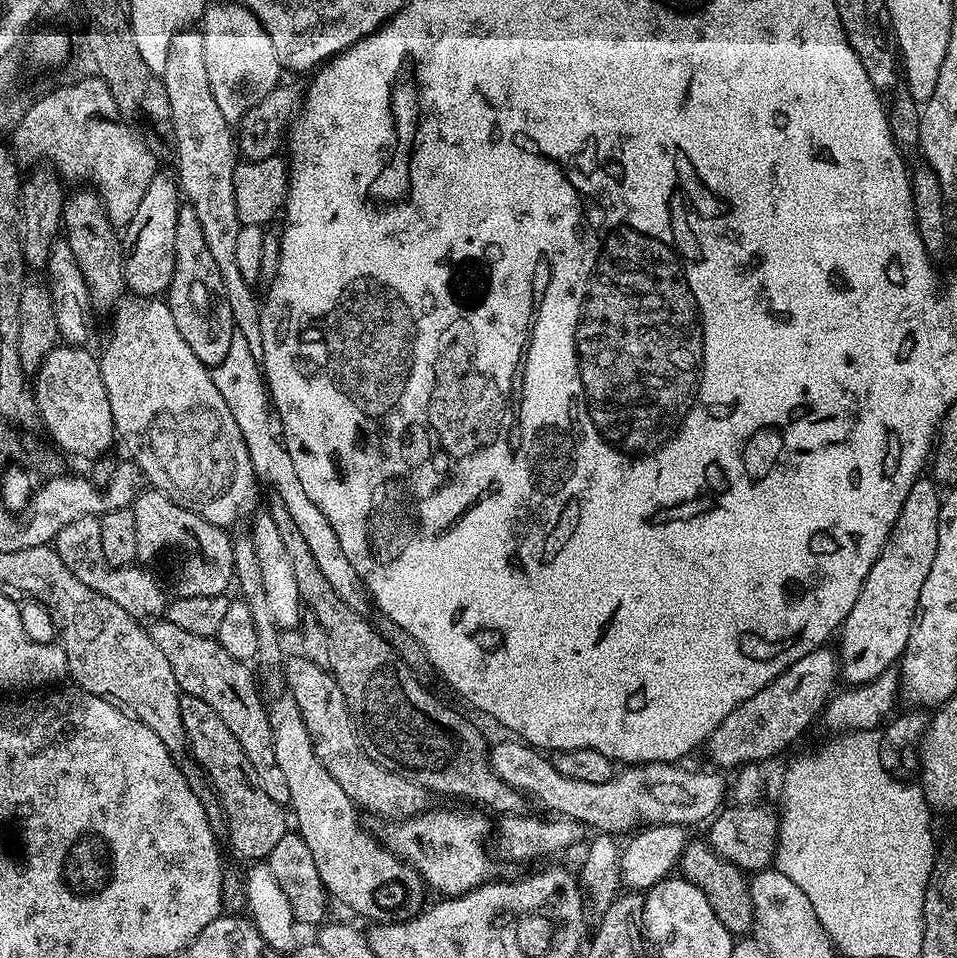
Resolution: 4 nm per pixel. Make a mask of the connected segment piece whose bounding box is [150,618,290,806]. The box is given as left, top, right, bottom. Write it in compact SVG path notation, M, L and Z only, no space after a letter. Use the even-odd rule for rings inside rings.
M160 618L150 628L158 650L170 662L170 670L174 670L174 678L178 682L181 693L185 696L202 698L230 726L230 734L238 738L242 750L246 750L246 758L250 758L250 766L254 766L254 774L258 774L258 782L262 790L274 802L290 805L290 785L278 767L278 758L274 758L274 734L270 726L270 718L265 697L260 697L256 689L256 680L247 663L230 658L220 645L219 639L190 634L190 630L182 630L167 618Z

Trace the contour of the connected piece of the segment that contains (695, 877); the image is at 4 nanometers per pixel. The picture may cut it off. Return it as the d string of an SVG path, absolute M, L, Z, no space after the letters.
M693 839L684 847L684 852L680 856L678 872L683 879L696 884L702 890L702 894L706 894L706 902L710 902L714 914L718 914L718 922L722 922L722 926L726 926L728 932L748 934L753 931L752 885L745 869L722 858L703 839Z

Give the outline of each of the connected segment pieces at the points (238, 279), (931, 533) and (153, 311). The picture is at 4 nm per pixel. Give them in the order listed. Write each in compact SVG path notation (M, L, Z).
M196 28L179 31L171 39L166 66L160 74L170 101L172 140L176 144L178 160L177 183L185 201L194 206L198 222L202 225L206 246L221 271L222 286L226 289L233 325L249 343L250 354L260 360L263 359L260 322L262 308L258 296L256 300L253 285L248 284L239 273L238 261L235 260L235 243L238 242L241 222L237 218L237 207L234 204L234 132L233 129L231 132L230 121L223 117L222 110L210 91L203 37L203 31Z
M921 478L914 482L914 486L910 486L910 494L906 498L906 502L902 502L902 510L896 519L896 525L890 530L888 540L884 543L884 549L878 554L878 558L874 562L874 566L870 566L870 574L866 574L866 582L862 582L862 590L858 590L858 602L854 602L854 610L850 610L850 614L844 619L843 624L838 629L838 640L840 636L840 648L838 647L838 655L840 658L840 674L849 685L865 684L874 678L878 678L878 674L889 671L904 655L908 648L908 643L912 637L912 629L916 626L918 619L918 609L920 607L920 591L922 586L926 586L926 578L930 574L930 566L934 566L934 554L938 550L938 514L940 513L941 493L936 493L938 484L932 478Z
M128 294L116 305L112 316L112 329L104 344L104 353L99 353L100 373L110 398L110 414L114 418L116 440L124 443L131 459L140 469L143 479L153 489L164 492L178 506L196 512L206 522L228 530L239 520L247 521L257 511L256 499L261 485L256 471L242 442L242 430L230 414L218 386L214 386L209 365L203 364L186 346L186 338L178 334L174 314L170 314L167 303L160 298L149 298Z

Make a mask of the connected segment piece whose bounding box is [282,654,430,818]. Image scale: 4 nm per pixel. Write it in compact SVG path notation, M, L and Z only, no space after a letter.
M302 654L295 655L288 656L283 665L283 687L294 698L294 702L298 702L298 710L302 710L302 722L306 722L314 754L318 754L318 762L326 766L327 772L334 777L334 782L346 790L357 809L366 808L376 816L407 818L425 811L430 799L425 789L404 776L378 766L378 762L374 762L374 758L364 752L360 733L356 731L356 723L346 706L346 698L342 690L338 690L338 682L331 671L322 666L314 666L314 662Z

